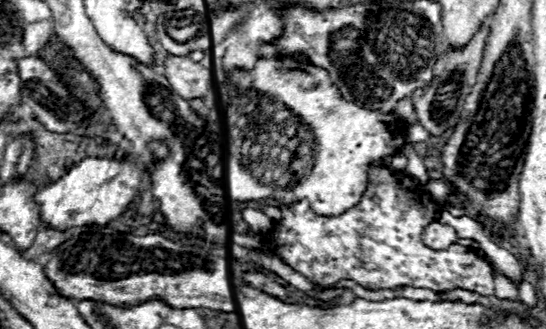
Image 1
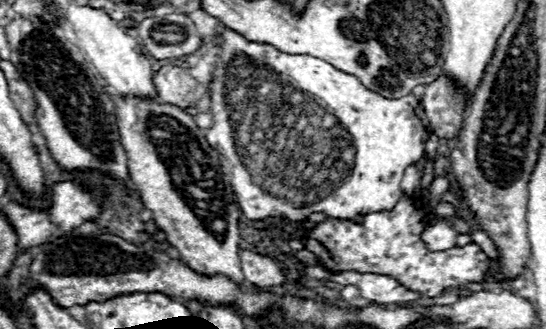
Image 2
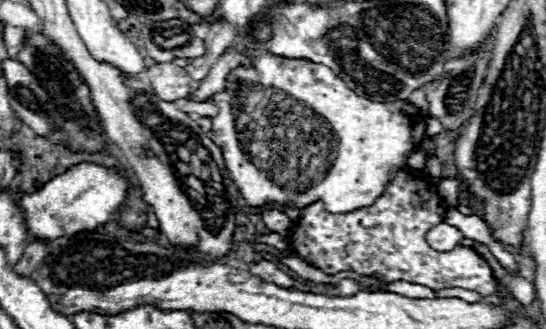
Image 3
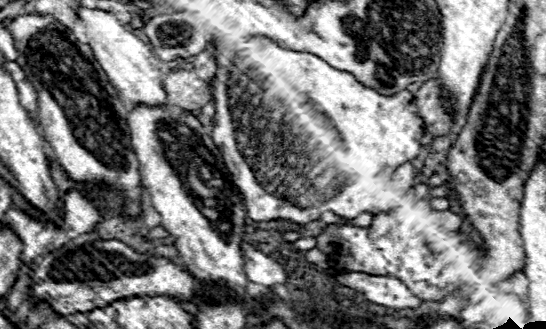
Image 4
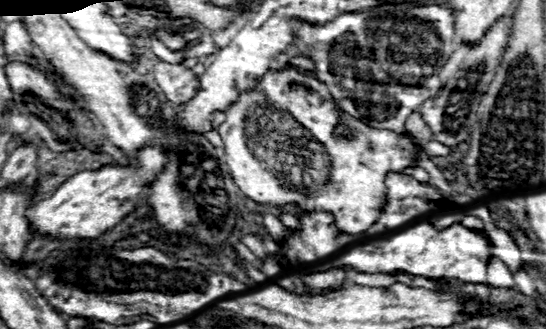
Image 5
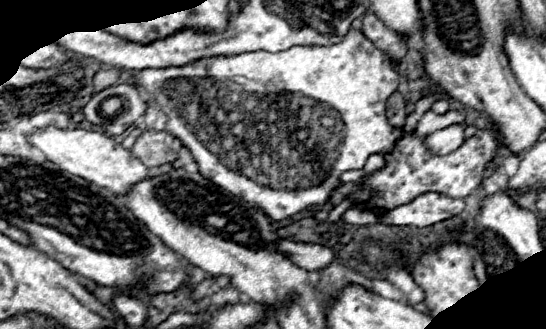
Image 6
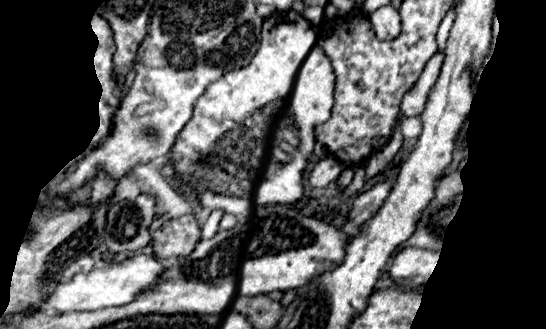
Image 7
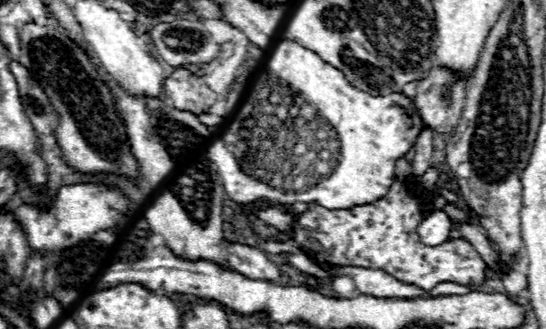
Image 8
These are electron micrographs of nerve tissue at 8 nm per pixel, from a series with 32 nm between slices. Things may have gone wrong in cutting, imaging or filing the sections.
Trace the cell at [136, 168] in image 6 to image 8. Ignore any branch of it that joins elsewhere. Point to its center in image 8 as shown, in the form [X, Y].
[128, 58]

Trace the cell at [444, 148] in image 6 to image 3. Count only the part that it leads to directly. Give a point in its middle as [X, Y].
[445, 236]

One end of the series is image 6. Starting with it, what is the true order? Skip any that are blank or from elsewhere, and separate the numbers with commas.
6, 4, 2, 8, 7, 3, 1, 5

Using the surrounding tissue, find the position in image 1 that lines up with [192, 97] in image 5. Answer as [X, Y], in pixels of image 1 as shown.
[204, 91]

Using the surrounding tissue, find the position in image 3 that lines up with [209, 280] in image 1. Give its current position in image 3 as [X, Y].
[198, 283]

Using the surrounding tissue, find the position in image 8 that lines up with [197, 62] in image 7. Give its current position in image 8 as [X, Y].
[332, 37]

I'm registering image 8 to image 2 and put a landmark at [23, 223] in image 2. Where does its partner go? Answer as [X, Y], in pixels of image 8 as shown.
[31, 229]

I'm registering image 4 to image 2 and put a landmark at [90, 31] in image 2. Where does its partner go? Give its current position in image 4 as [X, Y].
[98, 31]

